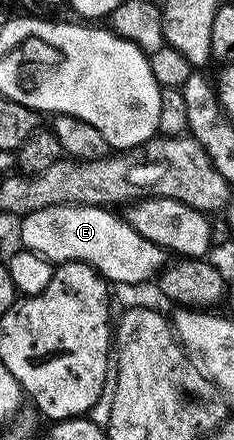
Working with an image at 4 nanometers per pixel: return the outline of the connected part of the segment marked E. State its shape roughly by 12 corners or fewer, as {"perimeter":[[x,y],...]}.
{"perimeter":[[108,207],[21,216],[21,246],[92,265],[111,284],[153,280],[168,262]]}

